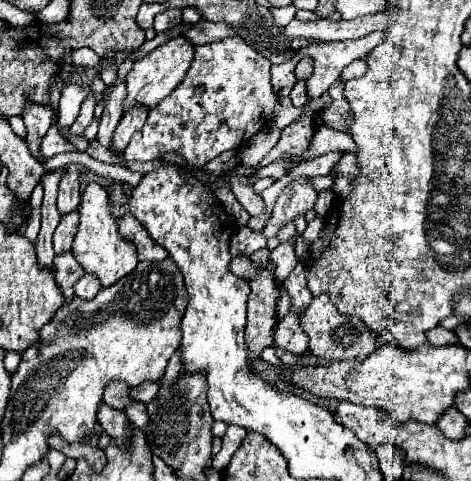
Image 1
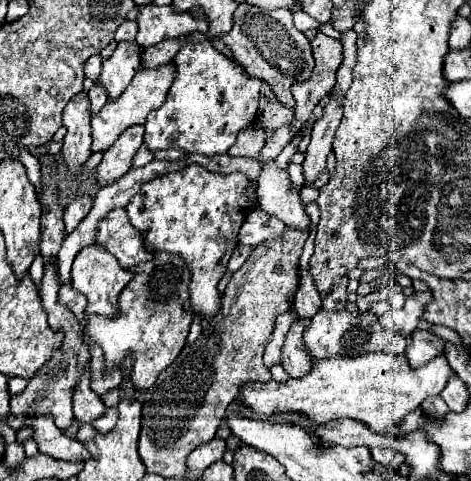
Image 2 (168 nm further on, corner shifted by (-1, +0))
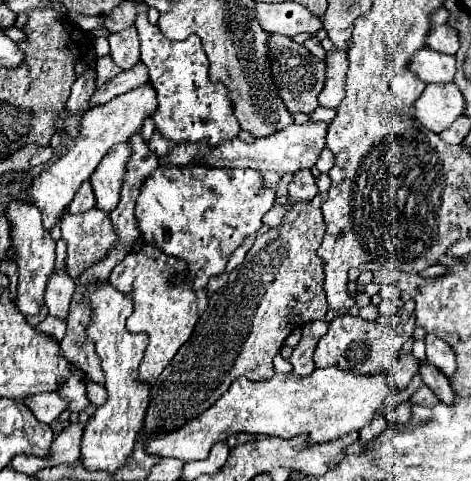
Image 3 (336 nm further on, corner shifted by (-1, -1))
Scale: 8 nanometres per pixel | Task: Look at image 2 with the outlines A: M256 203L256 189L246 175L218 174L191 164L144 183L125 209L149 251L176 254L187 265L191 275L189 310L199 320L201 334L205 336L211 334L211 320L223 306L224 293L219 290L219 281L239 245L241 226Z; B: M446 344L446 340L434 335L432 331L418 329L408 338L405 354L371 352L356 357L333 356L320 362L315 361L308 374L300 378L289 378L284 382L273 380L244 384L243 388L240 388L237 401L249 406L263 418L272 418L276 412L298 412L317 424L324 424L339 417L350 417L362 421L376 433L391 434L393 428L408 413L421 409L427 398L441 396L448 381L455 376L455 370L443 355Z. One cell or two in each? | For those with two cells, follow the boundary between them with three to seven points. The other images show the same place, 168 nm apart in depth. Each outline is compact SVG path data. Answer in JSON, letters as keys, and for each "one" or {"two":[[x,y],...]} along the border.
{"A":"one","B":{"two":[[405,354],[409,363],[415,367],[425,364],[437,354],[442,354]]}}

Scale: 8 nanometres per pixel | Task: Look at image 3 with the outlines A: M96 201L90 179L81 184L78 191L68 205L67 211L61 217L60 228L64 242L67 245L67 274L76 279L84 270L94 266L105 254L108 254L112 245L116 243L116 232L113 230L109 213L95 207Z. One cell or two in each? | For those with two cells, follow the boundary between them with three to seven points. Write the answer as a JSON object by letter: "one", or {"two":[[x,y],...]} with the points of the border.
{"A":{"two":[[94,207],[80,213],[67,211]]}}

